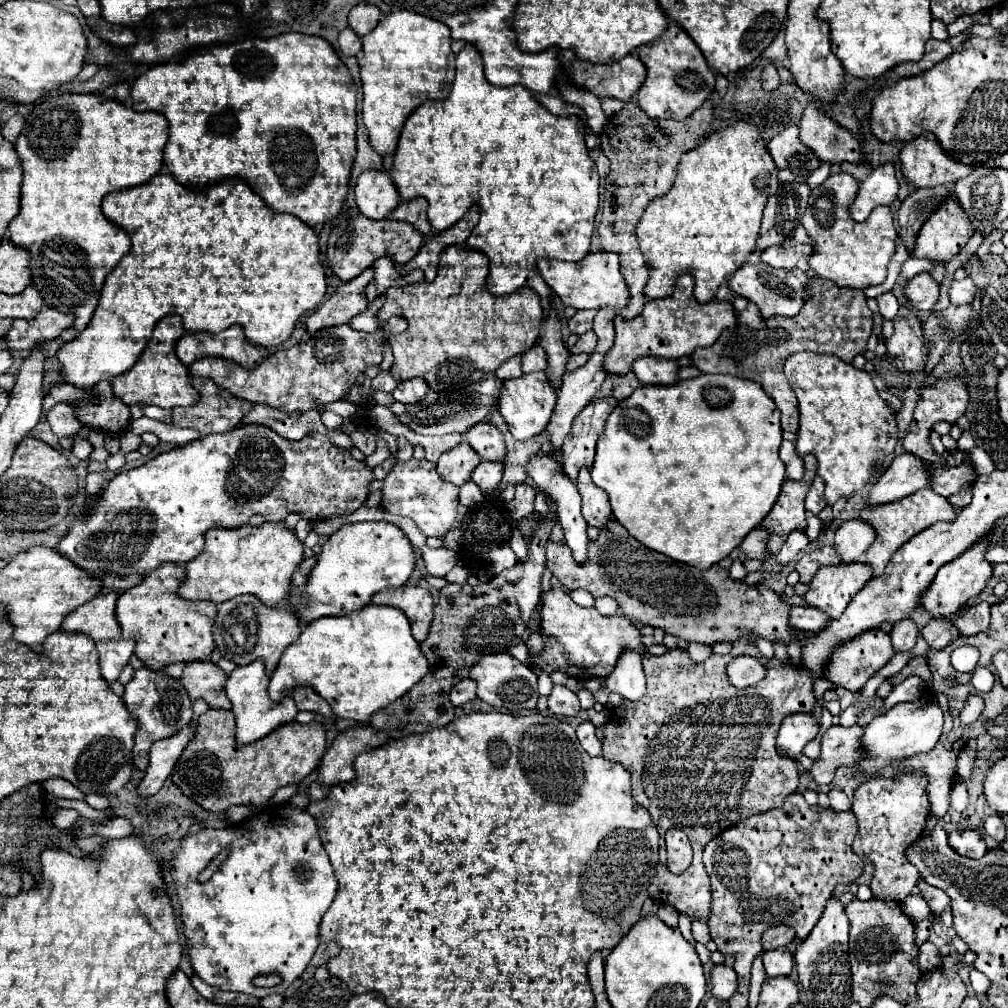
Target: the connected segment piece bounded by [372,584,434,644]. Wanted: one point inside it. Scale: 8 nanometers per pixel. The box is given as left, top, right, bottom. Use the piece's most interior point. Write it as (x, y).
(415, 602)

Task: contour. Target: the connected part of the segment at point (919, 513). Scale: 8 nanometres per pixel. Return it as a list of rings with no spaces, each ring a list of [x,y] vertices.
[[[922,488],[922,490],[914,492],[912,496],[906,496],[906,498],[898,500],[898,502],[864,508],[860,512],[860,520],[872,524],[872,528],[876,532],[876,540],[866,552],[866,562],[872,566],[874,576],[882,576],[882,572],[884,572],[888,560],[892,558],[892,554],[904,542],[908,542],[914,534],[922,532],[924,528],[928,528],[928,526],[932,526],[936,522],[952,522],[952,518],[956,518],[954,508],[950,506],[950,502],[946,498],[942,498],[940,494],[932,492],[932,488]]]

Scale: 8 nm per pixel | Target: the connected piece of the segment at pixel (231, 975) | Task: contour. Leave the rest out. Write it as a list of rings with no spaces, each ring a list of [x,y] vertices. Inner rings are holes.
[[[274,804],[262,808],[256,816],[246,818],[230,828],[206,828],[198,834],[190,834],[174,850],[170,868],[180,900],[180,920],[186,936],[188,960],[194,974],[198,974],[206,984],[220,990],[244,992],[256,998],[264,998],[270,994],[282,994],[304,972],[318,948],[320,920],[338,890],[334,870],[318,836],[316,820],[306,810],[290,804],[282,808],[280,804]],[[222,850],[228,850],[228,856],[224,858],[220,868],[208,882],[198,882],[198,874]],[[270,972],[282,974],[280,986],[256,988],[252,984],[252,978]]]

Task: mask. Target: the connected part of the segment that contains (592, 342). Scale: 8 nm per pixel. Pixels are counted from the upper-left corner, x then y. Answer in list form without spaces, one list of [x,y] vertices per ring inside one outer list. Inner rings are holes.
[[[590,330],[590,332],[582,334],[582,336],[578,336],[578,342],[570,348],[570,354],[580,354],[580,352],[584,352],[584,354],[590,355],[594,351],[597,341],[595,333]]]

